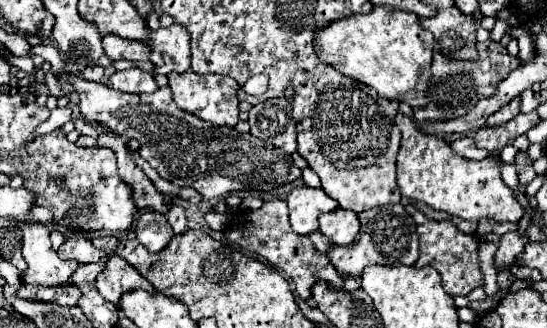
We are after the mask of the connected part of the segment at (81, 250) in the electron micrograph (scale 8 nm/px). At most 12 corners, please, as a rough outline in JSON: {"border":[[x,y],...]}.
{"border":[[85,237],[67,239],[59,249],[65,261],[105,263],[107,253]]}

